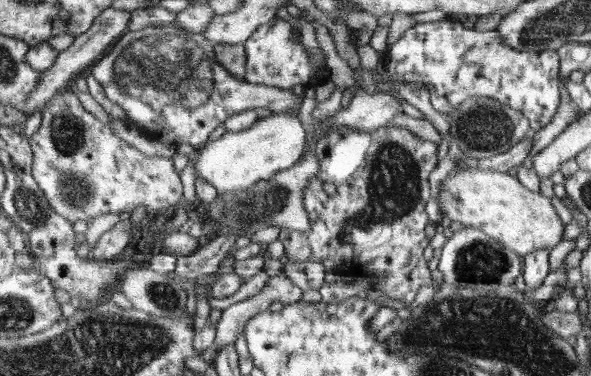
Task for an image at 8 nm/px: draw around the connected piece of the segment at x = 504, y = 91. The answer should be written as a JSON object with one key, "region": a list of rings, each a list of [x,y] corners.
{"region":[[[440,19],[434,22],[417,23],[402,33],[398,43],[393,43],[386,60],[389,79],[404,84],[423,83],[429,88],[430,101],[439,113],[451,114],[463,105],[467,98],[481,96],[493,98],[501,104],[518,110],[528,120],[530,130],[546,125],[559,105],[558,54],[554,50],[539,52],[520,51],[505,43],[499,31],[467,29],[459,21]]]}

